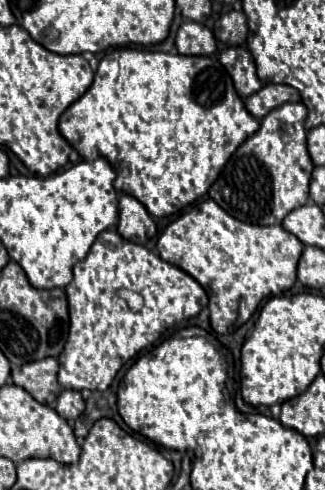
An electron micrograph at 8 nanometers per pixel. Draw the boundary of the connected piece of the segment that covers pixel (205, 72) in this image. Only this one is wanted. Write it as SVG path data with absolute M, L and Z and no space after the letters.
M117 47L107 53L95 71L93 85L79 97L59 119L61 135L87 161L97 157L109 159L117 173L115 189L133 195L153 217L177 213L187 203L191 205L209 191L219 177L227 159L237 147L259 129L255 119L237 95L231 77L215 57L187 57L179 53L141 51Z

